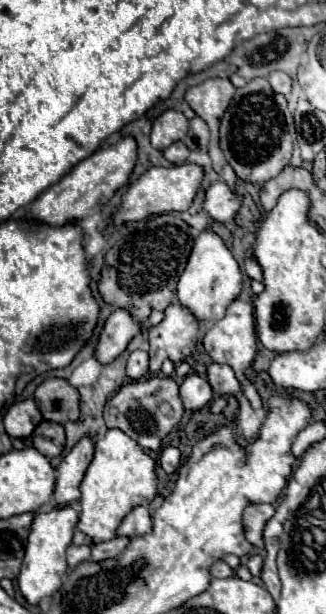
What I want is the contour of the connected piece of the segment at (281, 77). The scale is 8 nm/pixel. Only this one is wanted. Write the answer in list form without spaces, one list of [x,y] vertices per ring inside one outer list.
[[[272,71],[270,77],[268,77],[268,81],[270,81],[270,85],[272,85],[272,89],[274,89],[276,93],[288,95],[290,89],[292,89],[292,79],[290,79],[284,71]]]

